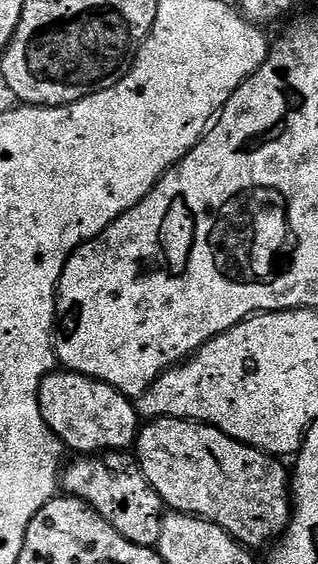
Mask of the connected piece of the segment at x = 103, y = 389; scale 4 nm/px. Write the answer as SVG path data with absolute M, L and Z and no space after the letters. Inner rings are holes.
M71 371L59 372L50 374L40 385L40 413L45 423L76 455L104 455L109 451L131 450L142 421L128 396L93 377Z

